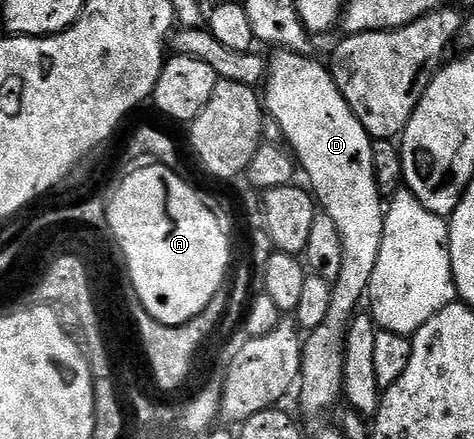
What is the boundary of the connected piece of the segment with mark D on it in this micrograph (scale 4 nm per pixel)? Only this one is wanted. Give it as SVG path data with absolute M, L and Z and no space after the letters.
M276 51L272 53L266 61L266 76L262 82L262 104L266 110L267 116L272 117L278 123L278 127L282 127L282 135L284 141L290 146L290 152L298 162L302 173L308 176L306 180L307 188L316 199L317 206L325 213L330 215L331 221L338 226L338 235L342 235L342 271L338 271L338 279L331 282L332 294L330 295L330 311L326 315L326 320L319 325L318 328L311 330L303 338L302 352L300 354L300 376L298 378L298 393L300 389L300 405L309 413L310 416L316 417L319 413L324 413L327 409L332 409L336 405L336 400L341 400L344 392L344 337L348 334L348 325L352 318L356 316L361 308L362 302L367 298L368 288L370 287L370 275L374 275L374 266L378 264L378 251L382 251L382 235L384 234L384 211L385 206L382 204L382 198L378 191L378 183L374 179L374 151L372 150L372 142L374 138L366 131L366 127L362 127L362 123L358 123L358 119L354 115L354 111L350 111L350 103L346 103L346 99L342 95L342 91L338 91L338 87L334 83L329 66L324 65L320 61L315 61L312 55L304 56L298 53Z

